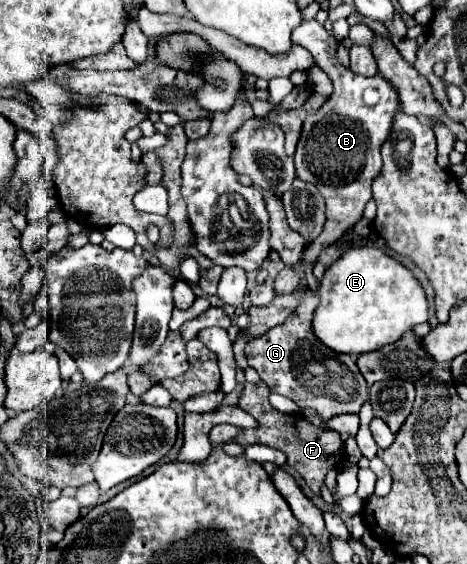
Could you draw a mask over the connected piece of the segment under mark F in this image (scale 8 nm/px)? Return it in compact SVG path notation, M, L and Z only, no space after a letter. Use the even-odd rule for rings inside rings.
M262 380L256 382L256 384L246 384L242 388L238 406L250 413L257 422L262 422L262 424L258 424L256 428L244 428L234 440L238 444L242 444L242 446L262 442L262 444L268 444L272 448L282 450L288 456L288 466L294 468L306 480L306 484L310 486L310 490L316 496L320 496L320 488L322 488L322 484L326 480L328 470L340 468L340 464L344 464L344 440L340 438L338 432L316 428L302 414L282 414L282 412L277 412L270 404L268 396L270 396L270 390Z

